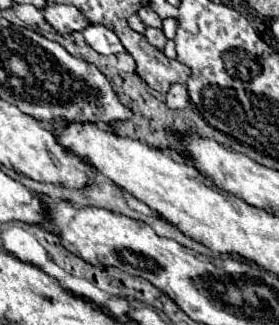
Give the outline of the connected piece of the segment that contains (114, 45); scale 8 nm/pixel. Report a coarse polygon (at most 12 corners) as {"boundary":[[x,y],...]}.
{"boundary":[[87,26],[85,42],[99,54],[119,54],[121,40],[105,26]]}

